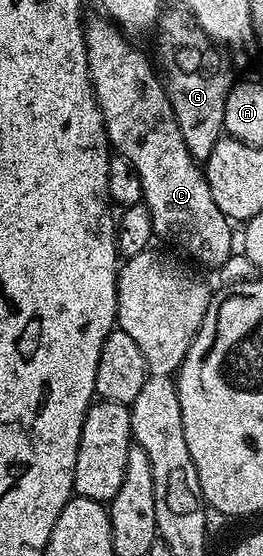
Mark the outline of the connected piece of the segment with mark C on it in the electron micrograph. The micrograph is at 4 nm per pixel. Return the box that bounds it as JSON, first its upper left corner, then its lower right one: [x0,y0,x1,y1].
[83,18,232,267]

